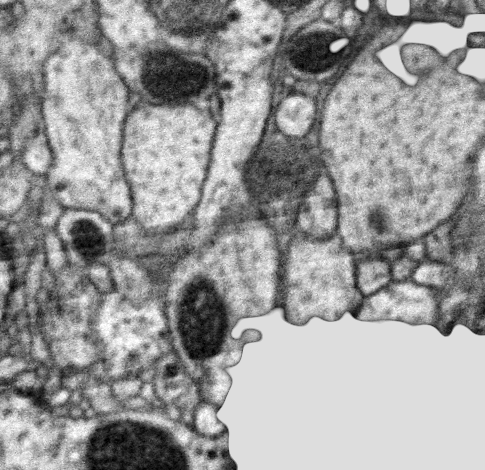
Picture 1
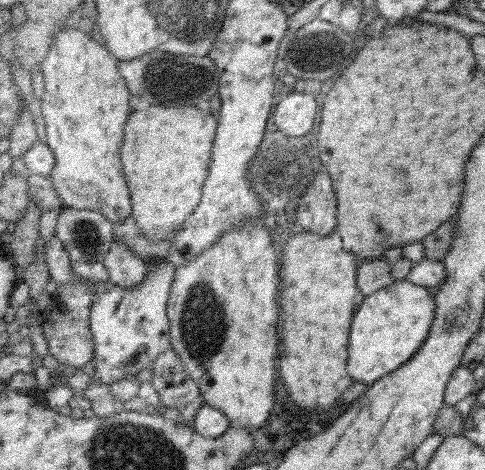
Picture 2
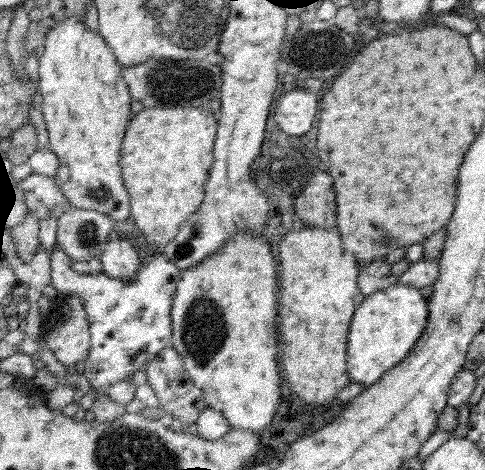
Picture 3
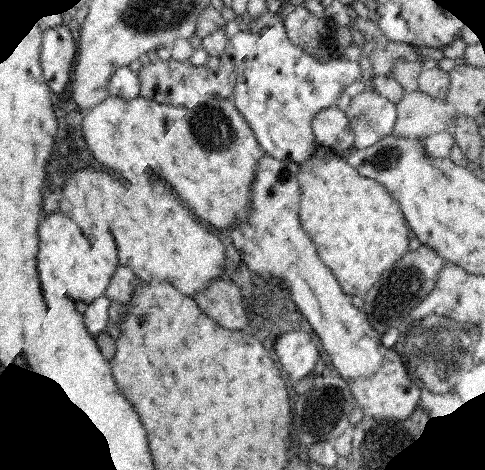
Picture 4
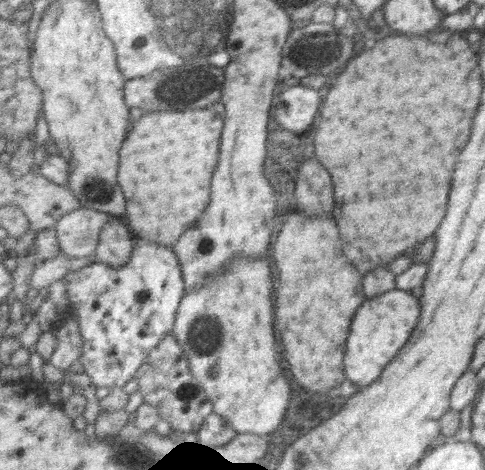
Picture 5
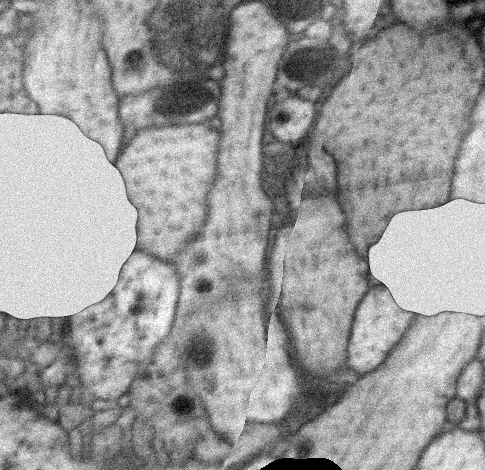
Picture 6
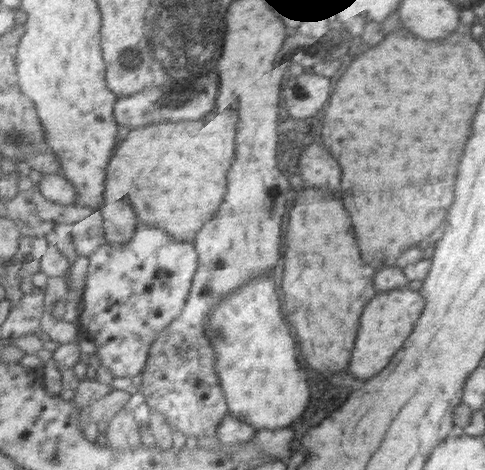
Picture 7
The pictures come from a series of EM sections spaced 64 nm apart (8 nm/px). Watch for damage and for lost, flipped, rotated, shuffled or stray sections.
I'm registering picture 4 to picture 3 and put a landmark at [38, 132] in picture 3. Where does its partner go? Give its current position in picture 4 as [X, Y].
[470, 161]

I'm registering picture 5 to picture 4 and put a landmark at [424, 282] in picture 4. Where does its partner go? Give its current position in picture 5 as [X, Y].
[155, 75]

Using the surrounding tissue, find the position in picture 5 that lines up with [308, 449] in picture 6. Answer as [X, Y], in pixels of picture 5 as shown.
[303, 462]

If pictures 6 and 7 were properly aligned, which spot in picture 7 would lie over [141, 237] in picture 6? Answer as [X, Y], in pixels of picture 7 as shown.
[156, 215]

